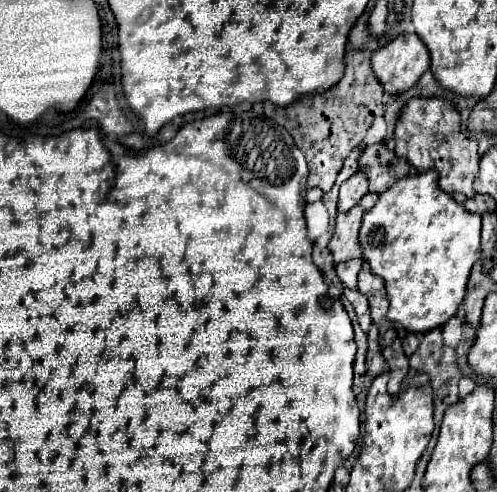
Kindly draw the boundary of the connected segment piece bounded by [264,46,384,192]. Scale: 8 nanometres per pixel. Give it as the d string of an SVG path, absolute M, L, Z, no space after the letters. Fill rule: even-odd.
M348 46L344 60L346 72L334 88L316 96L306 96L290 106L274 106L272 102L264 102L264 114L282 124L294 138L294 144L304 152L310 168L308 188L322 188L324 192L334 186L348 154L362 144L374 116L384 114L384 90L370 68L370 52Z

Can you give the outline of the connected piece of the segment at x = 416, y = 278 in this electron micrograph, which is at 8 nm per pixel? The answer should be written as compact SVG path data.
M434 170L406 176L380 194L376 206L364 214L360 242L372 272L386 282L386 292L390 296L388 318L392 322L402 324L414 334L424 334L444 326L458 312L466 296L470 270L480 260L480 226L480 214L466 212L462 204L438 188Z

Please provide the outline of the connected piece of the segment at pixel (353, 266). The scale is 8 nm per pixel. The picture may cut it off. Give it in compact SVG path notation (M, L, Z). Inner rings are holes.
M348 258L346 262L336 264L336 274L342 280L342 284L346 284L348 288L356 288L356 282L358 282L356 276L360 272L360 266L362 266L360 258Z

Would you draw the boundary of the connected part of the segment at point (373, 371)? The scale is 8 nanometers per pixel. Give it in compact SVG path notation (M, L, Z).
M372 324L368 330L368 352L366 352L366 366L368 366L368 374L372 378L380 376L386 370L386 360L380 352L380 344L378 344L378 328Z

